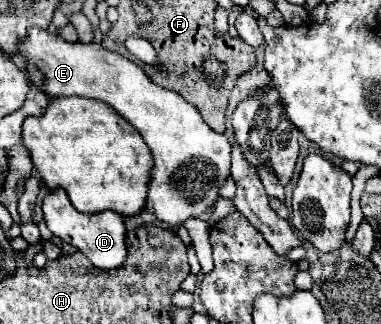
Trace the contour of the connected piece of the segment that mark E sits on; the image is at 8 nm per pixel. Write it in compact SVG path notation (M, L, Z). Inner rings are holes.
M31 28L29 36L21 40L17 46L17 52L21 58L25 58L27 64L35 64L37 70L43 76L43 94L47 98L61 98L61 96L81 96L81 98L93 98L101 100L107 106L111 106L121 118L125 118L145 140L149 146L155 166L153 166L153 178L149 182L149 200L147 200L147 210L157 216L157 220L165 222L169 228L179 228L185 224L189 218L199 218L215 200L219 198L219 188L225 184L229 176L229 166L231 166L231 144L227 142L225 134L219 134L211 130L203 120L201 114L177 92L169 92L157 84L153 84L145 72L133 64L131 60L123 58L117 52L109 52L99 44L69 44L63 38L51 34L49 30L43 28ZM189 166L189 172L179 172L181 168Z

